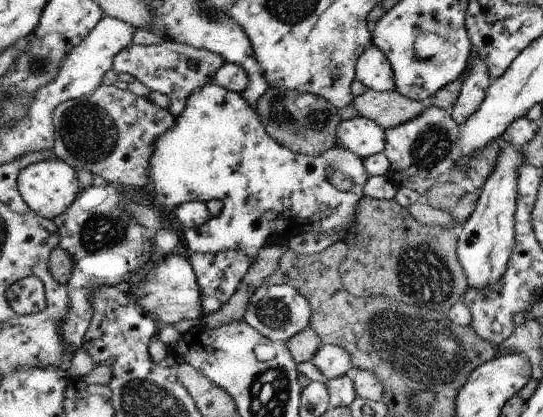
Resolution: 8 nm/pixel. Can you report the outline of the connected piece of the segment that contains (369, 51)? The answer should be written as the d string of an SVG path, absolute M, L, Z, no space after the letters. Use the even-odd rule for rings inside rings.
M371 44L364 50L355 65L355 79L362 82L367 88L381 92L395 91L395 73L391 61L383 50Z

